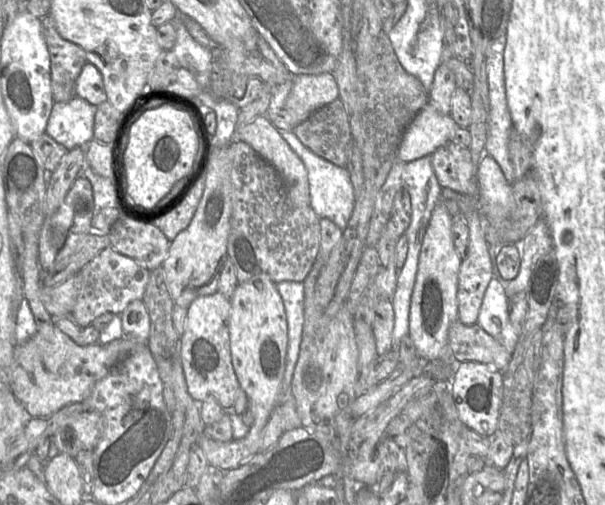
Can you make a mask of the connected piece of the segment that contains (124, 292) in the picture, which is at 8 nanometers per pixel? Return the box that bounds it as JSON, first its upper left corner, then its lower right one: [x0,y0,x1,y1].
[72,246,150,328]

